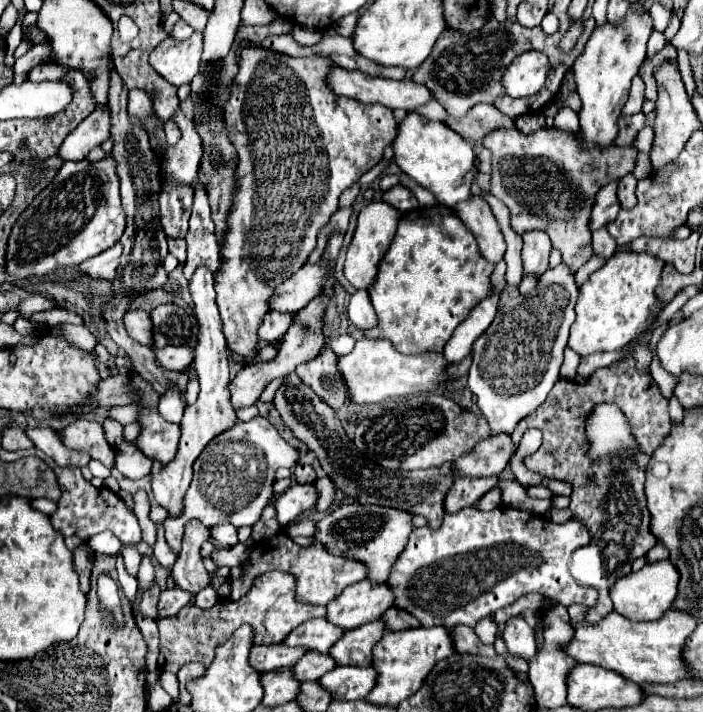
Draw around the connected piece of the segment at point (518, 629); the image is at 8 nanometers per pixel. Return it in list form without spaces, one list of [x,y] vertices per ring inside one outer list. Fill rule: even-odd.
[[[512,616],[506,622],[502,638],[508,646],[508,652],[518,658],[532,658],[536,654],[534,628],[530,628],[522,616]]]

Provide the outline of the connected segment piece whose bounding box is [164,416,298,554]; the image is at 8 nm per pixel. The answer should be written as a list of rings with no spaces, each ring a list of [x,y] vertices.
[[[254,416],[248,422],[234,424],[228,432],[216,436],[194,462],[194,478],[184,496],[184,510],[180,516],[164,520],[166,540],[178,554],[188,520],[200,520],[206,528],[222,522],[232,522],[236,528],[252,526],[260,520],[266,504],[272,500],[272,484],[278,468],[290,468],[298,462],[298,452],[284,442],[276,428],[264,418]]]

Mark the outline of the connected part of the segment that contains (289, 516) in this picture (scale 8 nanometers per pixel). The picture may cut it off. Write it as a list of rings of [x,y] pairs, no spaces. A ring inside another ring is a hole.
[[[294,484],[294,486],[290,486],[274,502],[278,524],[282,528],[288,526],[292,520],[296,520],[298,514],[310,510],[316,504],[316,500],[318,500],[318,492],[316,492],[314,484]]]

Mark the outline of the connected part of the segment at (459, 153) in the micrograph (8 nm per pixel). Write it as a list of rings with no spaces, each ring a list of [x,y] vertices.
[[[408,114],[398,126],[394,140],[394,162],[404,174],[414,178],[422,188],[430,190],[444,206],[454,208],[472,196],[472,181],[477,176],[474,168],[474,148],[460,134],[438,120],[428,120],[420,114]]]

